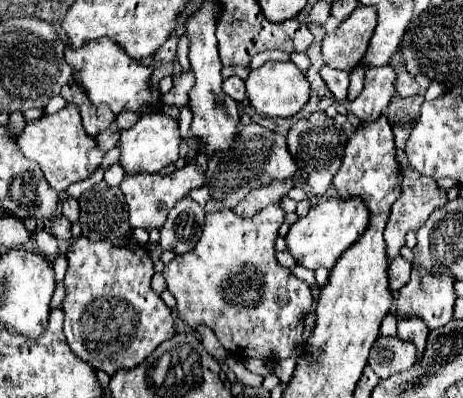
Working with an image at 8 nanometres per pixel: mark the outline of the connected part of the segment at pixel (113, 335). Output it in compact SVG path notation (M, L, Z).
M80 236L72 240L66 256L64 334L78 358L112 376L118 366L138 366L152 350L174 336L172 312L150 288L154 268L148 250L132 236L100 242Z

